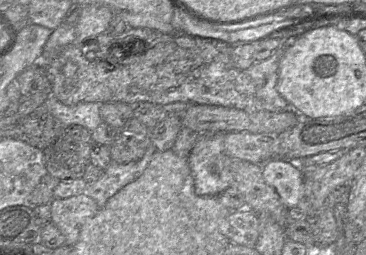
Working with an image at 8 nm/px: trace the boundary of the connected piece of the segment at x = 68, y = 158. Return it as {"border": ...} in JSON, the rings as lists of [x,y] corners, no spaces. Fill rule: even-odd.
{"border":[[[81,125],[63,128],[44,152],[47,172],[59,180],[83,178],[90,164],[92,131]]]}

